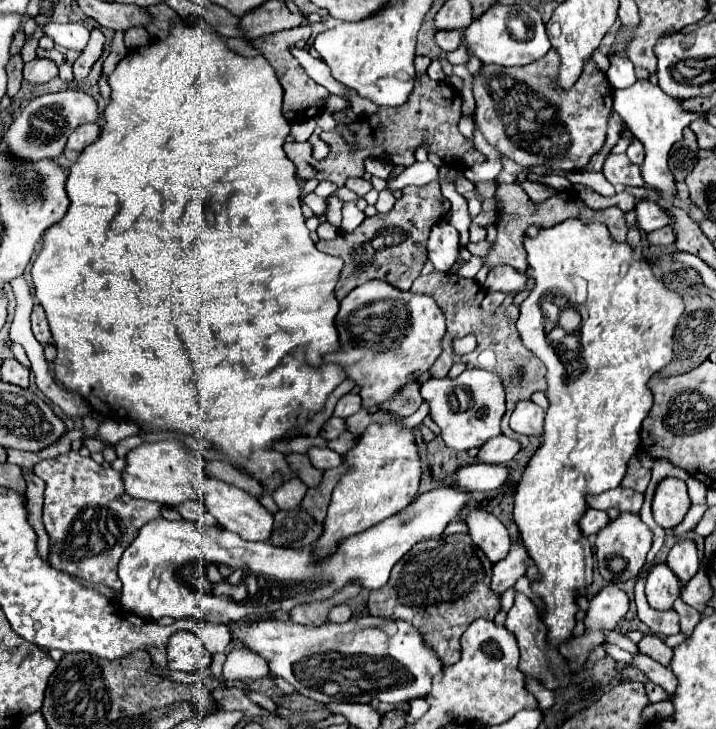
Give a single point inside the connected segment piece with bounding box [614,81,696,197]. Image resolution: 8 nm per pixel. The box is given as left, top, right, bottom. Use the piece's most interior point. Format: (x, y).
(656, 120)

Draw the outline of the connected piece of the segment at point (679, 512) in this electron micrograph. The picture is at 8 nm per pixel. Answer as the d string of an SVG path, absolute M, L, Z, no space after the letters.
M666 477L658 483L652 499L652 515L660 527L672 529L682 523L688 507L690 499L686 493L686 483L682 479Z

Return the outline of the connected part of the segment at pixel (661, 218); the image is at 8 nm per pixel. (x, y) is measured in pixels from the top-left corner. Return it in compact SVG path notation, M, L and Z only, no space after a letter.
M638 201L634 205L634 213L636 213L636 221L638 221L638 229L642 231L654 231L660 227L666 227L672 219L652 201Z

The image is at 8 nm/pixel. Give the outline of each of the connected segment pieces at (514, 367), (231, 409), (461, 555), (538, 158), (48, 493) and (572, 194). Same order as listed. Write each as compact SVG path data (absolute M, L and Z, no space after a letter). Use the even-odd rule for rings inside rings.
M436 271L430 273L430 275L418 277L410 291L412 293L428 293L430 297L434 297L434 301L438 303L438 307L444 311L444 317L446 317L446 327L448 329L446 329L446 337L441 341L442 355L434 361L434 365L430 369L430 375L432 377L446 377L448 369L454 363L472 363L475 368L486 369L486 371L492 371L492 373L500 375L506 383L504 391L506 391L506 405L508 405L508 411L502 419L502 433L520 441L522 449L524 449L530 443L528 437L514 433L508 425L508 419L510 419L510 413L512 413L516 401L528 399L534 391L546 391L546 365L532 351L528 351L522 345L522 339L516 331L516 321L520 317L520 313L518 313L520 305L514 303L514 305L508 305L506 309L500 307L494 313L484 313L480 309L480 303L482 303L482 297L486 295L486 289L480 283L476 283L474 279L464 279L464 277L458 277L458 275L446 275L446 273L436 273ZM468 333L476 335L478 347L470 355L462 355L462 357L454 355L448 349L450 339L464 337Z
M194 21L194 25L176 23L172 27L168 39L158 41L156 45L142 47L134 55L122 59L118 63L116 71L108 77L108 83L110 83L110 89L112 89L112 99L110 99L110 105L104 111L106 123L102 127L102 133L100 133L100 137L92 145L88 145L80 153L78 161L70 167L70 175L68 175L68 181L66 181L66 191L68 191L68 197L70 197L70 207L68 207L68 211L66 211L66 215L62 217L60 223L54 223L52 227L46 229L42 251L38 253L38 257L36 257L34 265L32 265L32 271L30 271L32 273L32 283L34 283L34 295L36 295L38 303L46 311L46 317L50 321L50 331L52 331L54 345L58 345L58 355L54 359L54 375L62 383L64 389L80 393L90 403L90 407L96 413L104 415L104 417L112 417L112 419L124 419L126 417L126 419L132 419L134 423L140 421L138 425L142 425L142 429L148 429L148 431L180 431L184 435L192 435L196 439L210 441L214 445L214 451L218 451L218 453L226 455L228 459L232 459L242 473L246 473L248 477L252 477L256 481L266 481L266 479L270 479L274 475L280 475L282 483L298 479L298 473L288 465L284 453L272 451L274 449L272 445L276 441L282 441L286 437L286 433L302 429L312 419L312 411L314 411L314 415L320 413L324 409L324 405L326 405L328 395L346 379L346 373L344 373L342 367L340 369L320 369L320 365L324 363L322 357L326 353L334 353L334 351L340 349L338 333L336 333L336 327L334 327L334 317L338 313L338 299L334 295L334 289L336 289L336 281L340 279L344 263L338 257L320 253L314 247L314 241L310 239L310 231L304 225L304 215L300 211L302 191L300 191L300 185L296 181L296 167L286 157L286 153L282 149L284 137L290 133L290 125L288 125L288 121L282 115L282 85L280 85L274 69L270 67L270 63L264 57L260 57L260 55L258 57L242 57L242 55L230 51L226 47L226 43L214 33L214 29L208 23L204 25L202 21Z
M456 533L456 535L446 535L446 537L438 537L438 539L428 539L416 547L412 547L392 569L390 573L390 581L376 589L370 591L370 599L368 599L368 611L374 617L402 617L398 615L400 607L408 609L410 613L410 621L420 635L424 637L424 643L440 657L440 661L444 665L452 665L460 659L460 635L468 629L468 625L478 619L494 619L494 615L500 611L500 601L498 595L494 595L490 591L490 575L492 575L492 563L488 561L488 557L482 553L480 547L474 545L474 541L470 539L468 533Z
M550 49L546 57L532 65L524 67L500 67L500 65L482 65L478 75L472 75L470 87L476 99L474 123L486 141L496 147L504 157L516 161L522 167L536 167L548 165L554 171L578 171L582 169L594 153L600 151L606 139L606 123L612 113L612 89L608 87L606 79L600 75L594 61L584 65L584 73L580 81L568 91L552 89L548 83L558 67L558 55Z
M68 451L64 455L58 455L54 459L42 459L34 465L34 473L46 481L44 491L44 527L50 535L50 555L48 563L64 573L70 573L74 577L86 579L90 583L106 585L110 589L120 589L120 577L118 577L118 561L124 553L124 549L136 539L136 533L140 527L144 527L148 521L162 517L162 507L152 501L140 501L132 499L122 489L120 473L112 467L102 467L90 457L82 457L78 451Z
M504 183L504 185L498 185L498 189L496 189L496 203L498 203L498 209L500 209L500 219L496 221L498 239L492 245L492 249L488 251L488 255L484 257L484 267L510 265L518 273L526 273L528 263L526 263L522 239L524 239L524 233L526 233L526 230L531 225L536 225L538 229L544 229L544 227L558 225L560 221L570 219L570 217L578 217L582 221L600 221L600 223L608 225L612 239L618 241L618 243L622 243L626 239L626 231L628 231L622 211L618 211L614 207L612 209L602 209L602 211L592 211L592 209L588 209L584 205L584 201L580 199L580 195L574 189L570 189L570 191L558 191L554 197L550 197L550 199L542 201L542 203L534 203L518 183L510 183L510 185ZM620 215L622 215L622 221L620 221Z

